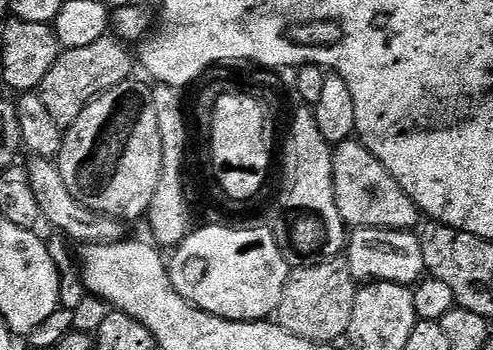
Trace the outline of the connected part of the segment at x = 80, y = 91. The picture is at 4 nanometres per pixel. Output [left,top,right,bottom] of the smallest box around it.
[38,35,134,131]

